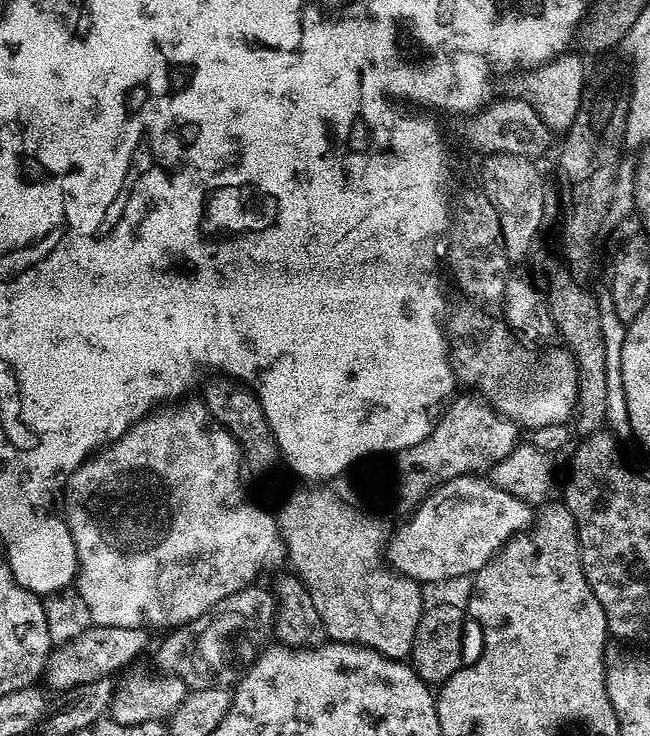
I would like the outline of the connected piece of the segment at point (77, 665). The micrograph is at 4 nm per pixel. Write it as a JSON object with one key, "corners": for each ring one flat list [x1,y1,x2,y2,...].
{"corners":[[91,626,73,640,53,647,44,664,43,683,48,683,56,692,67,694,83,684,111,677,111,672,130,663,147,646,148,636,149,633,142,628]]}

